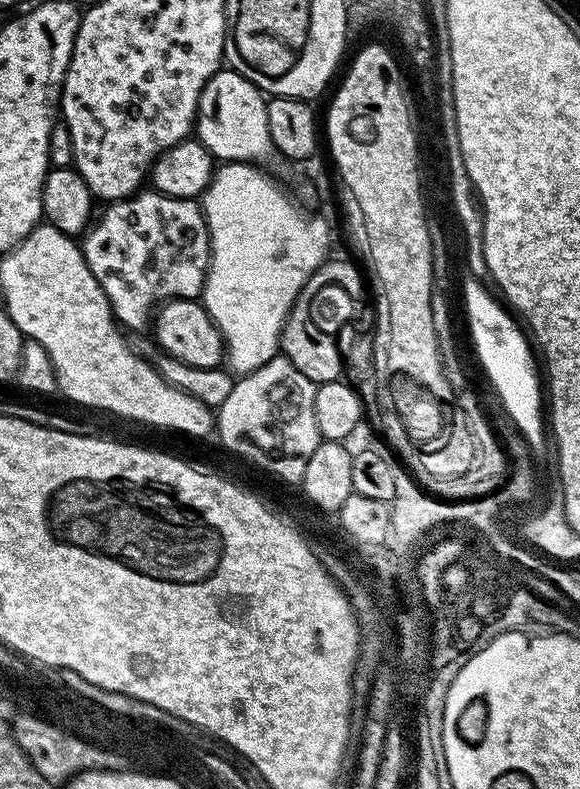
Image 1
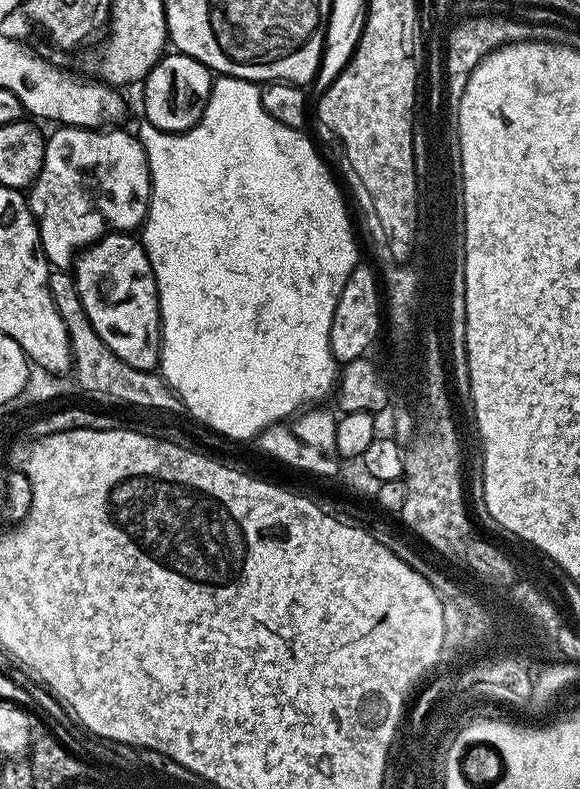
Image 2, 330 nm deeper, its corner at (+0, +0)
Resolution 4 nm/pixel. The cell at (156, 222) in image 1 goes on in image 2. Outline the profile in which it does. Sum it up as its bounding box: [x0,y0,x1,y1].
[26,126,152,270]

